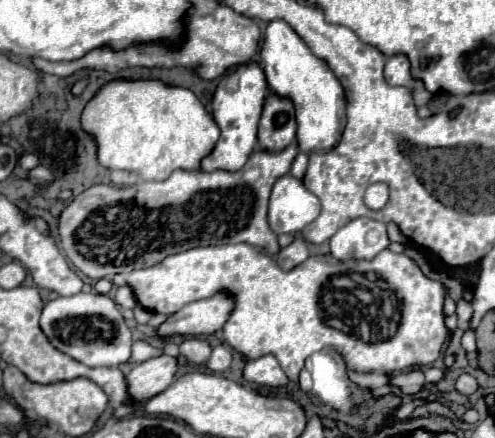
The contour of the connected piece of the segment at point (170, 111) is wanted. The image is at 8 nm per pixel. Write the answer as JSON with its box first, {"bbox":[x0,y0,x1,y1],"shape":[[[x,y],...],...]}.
{"bbox":[82,80,220,180],"shape":[[[110,80],[82,112],[82,128],[98,140],[98,162],[110,170],[128,170],[140,174],[142,180],[166,180],[174,170],[198,170],[200,160],[212,152],[220,130],[206,112],[196,94],[182,86],[170,86],[162,80]]]}

